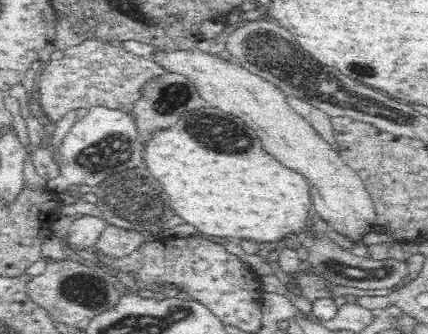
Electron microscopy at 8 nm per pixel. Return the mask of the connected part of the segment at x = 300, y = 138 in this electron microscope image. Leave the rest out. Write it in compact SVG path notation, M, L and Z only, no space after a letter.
M166 49L165 51L160 50L154 56L157 62L164 66L167 71L185 75L187 79L190 79L197 86L201 97L210 106L224 111L224 113L230 113L230 115L234 115L238 119L242 119L248 127L251 127L252 131L255 131L256 135L262 139L264 149L282 167L288 167L288 169L300 173L306 179L306 183L312 189L314 211L318 213L318 217L322 219L322 223L325 223L331 231L334 231L338 237L342 237L350 245L347 250L352 255L372 260L372 255L368 251L370 247L365 242L366 235L372 233L372 231L376 231L377 228L375 225L376 213L374 212L374 204L372 204L370 194L366 192L366 188L362 184L362 180L358 174L343 163L335 147L326 143L308 120L288 106L284 98L285 95L280 89L262 79L262 77L252 74L246 68L242 67L240 63L234 60L224 60L219 55L212 54L210 50L202 52L202 50L174 51Z

